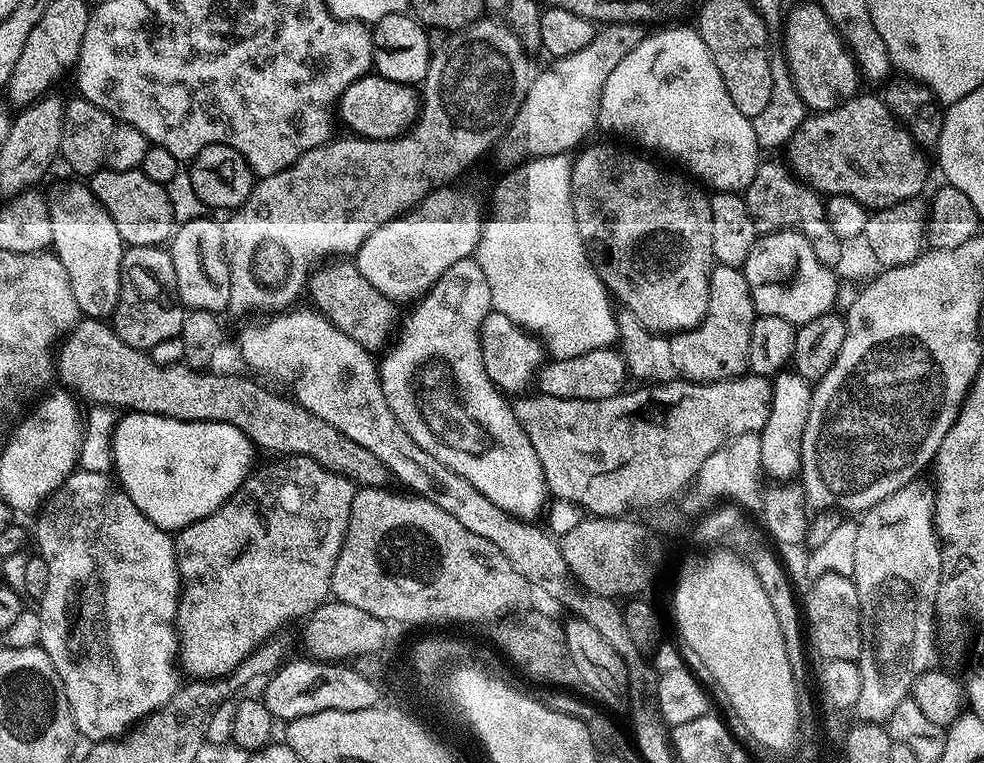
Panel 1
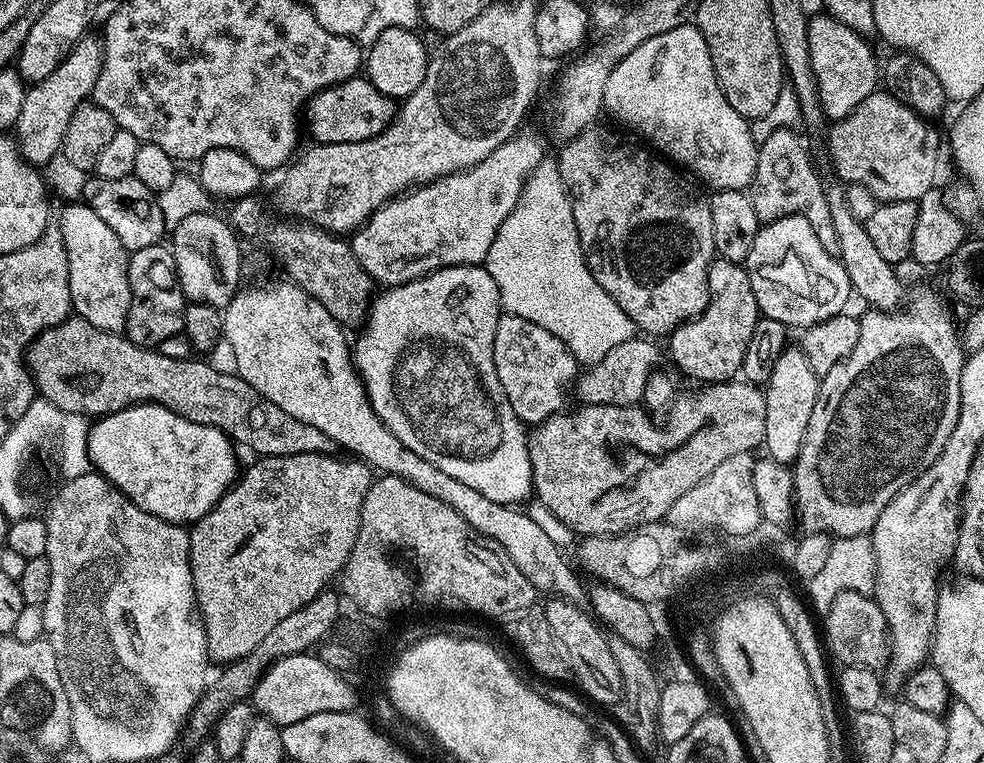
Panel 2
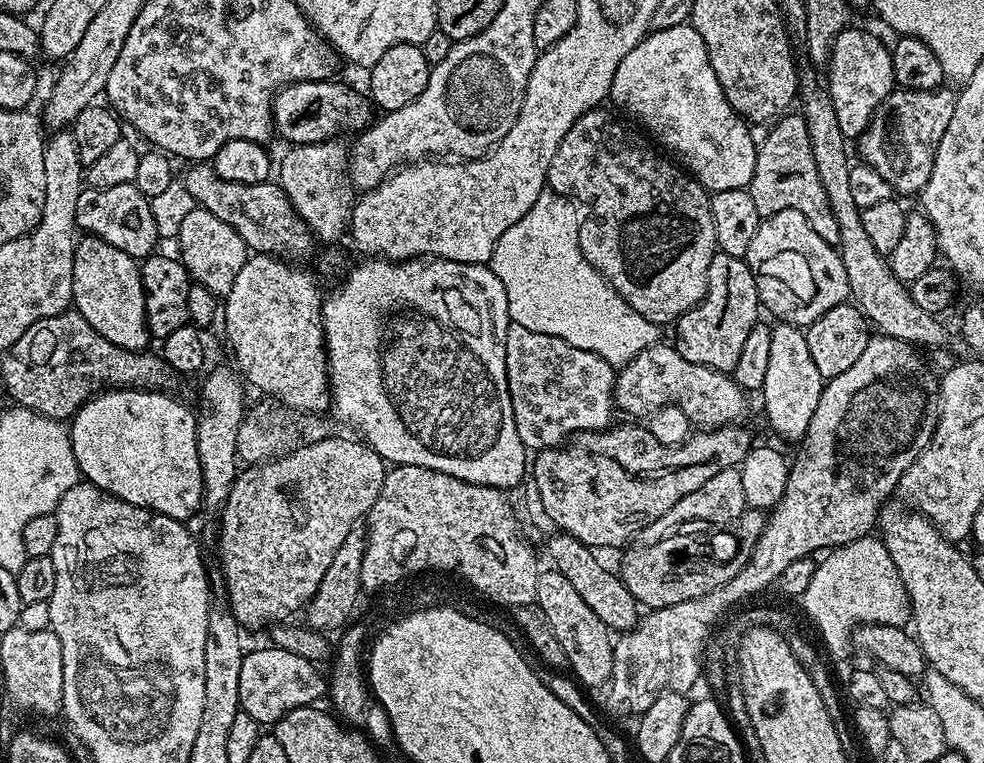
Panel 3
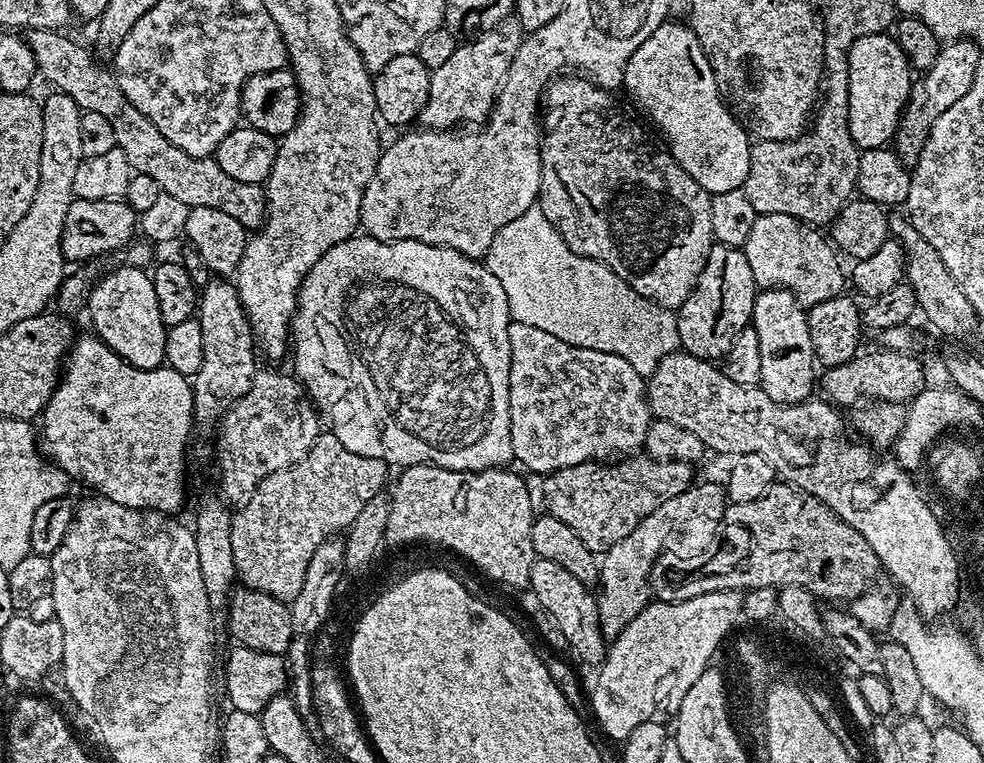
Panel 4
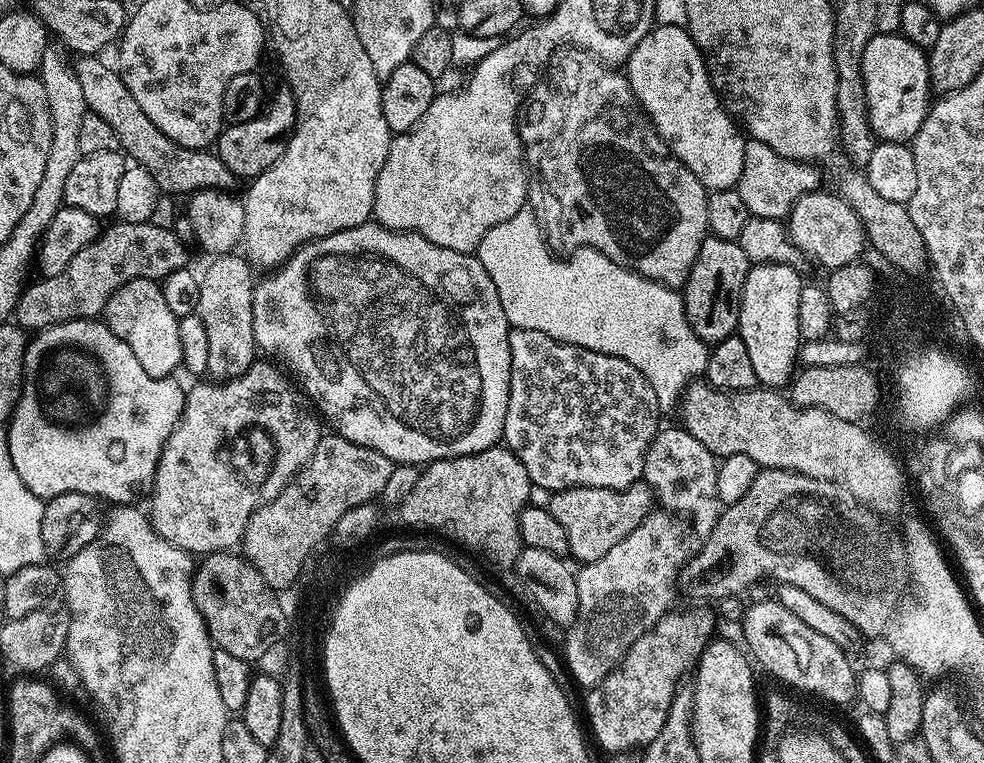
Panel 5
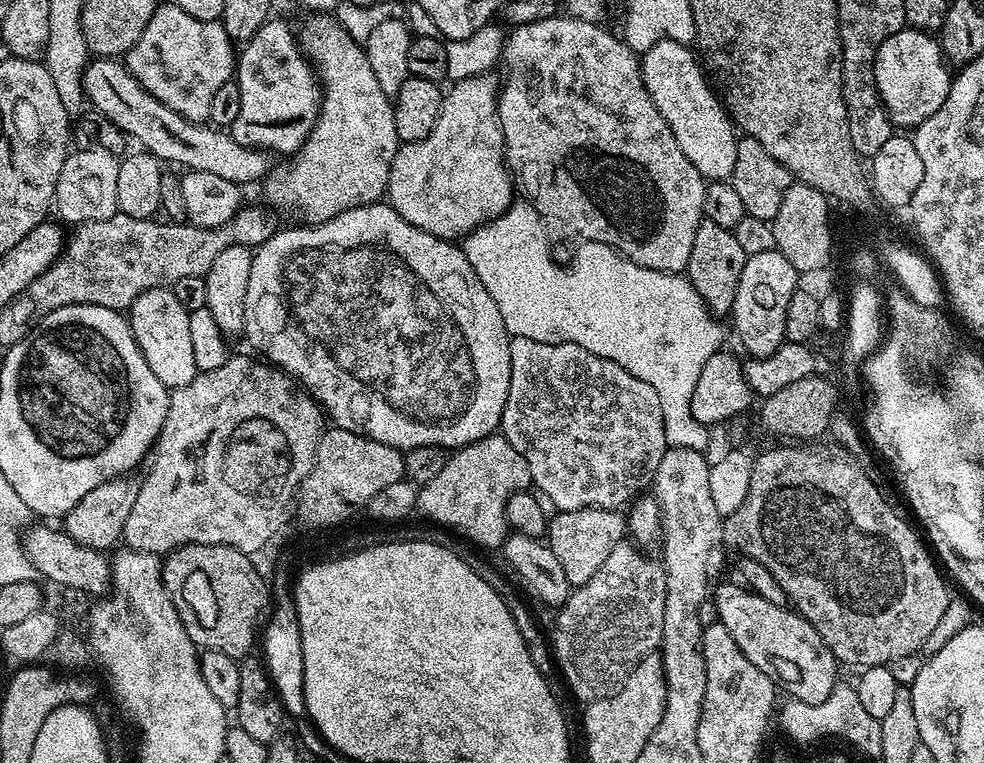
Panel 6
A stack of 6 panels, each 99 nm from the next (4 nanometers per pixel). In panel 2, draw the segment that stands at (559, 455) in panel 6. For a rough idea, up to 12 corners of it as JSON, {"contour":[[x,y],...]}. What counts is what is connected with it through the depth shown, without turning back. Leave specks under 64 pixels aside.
{"contour":[[504,314],[494,370],[514,414],[565,411],[578,361],[550,330]]}

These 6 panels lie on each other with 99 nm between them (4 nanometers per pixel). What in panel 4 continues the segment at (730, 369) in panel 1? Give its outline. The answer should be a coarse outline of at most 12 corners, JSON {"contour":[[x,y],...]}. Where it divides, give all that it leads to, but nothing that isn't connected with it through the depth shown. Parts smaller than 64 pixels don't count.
{"contour":[[713,243],[676,312],[680,348],[723,361],[752,323],[744,249]]}

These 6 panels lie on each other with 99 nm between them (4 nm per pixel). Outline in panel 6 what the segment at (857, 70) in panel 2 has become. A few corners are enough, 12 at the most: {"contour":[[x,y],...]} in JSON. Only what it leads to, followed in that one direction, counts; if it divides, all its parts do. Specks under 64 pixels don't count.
{"contour":[[906,26],[878,46],[893,125],[914,130],[954,72],[935,35]]}

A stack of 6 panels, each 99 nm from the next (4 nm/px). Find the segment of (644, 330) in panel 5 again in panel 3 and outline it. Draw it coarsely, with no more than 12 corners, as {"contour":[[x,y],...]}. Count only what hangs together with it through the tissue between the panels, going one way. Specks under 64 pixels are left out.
{"contour":[[545,190],[498,238],[508,319],[613,366],[661,339]]}

